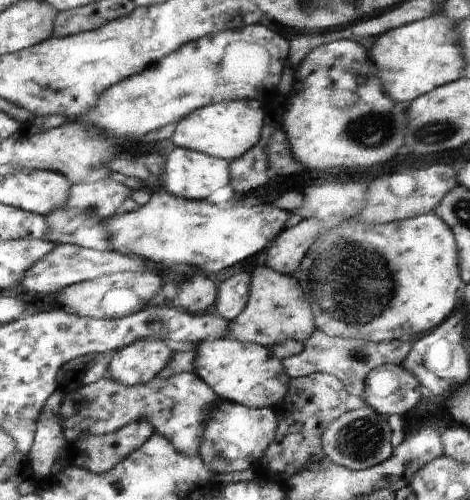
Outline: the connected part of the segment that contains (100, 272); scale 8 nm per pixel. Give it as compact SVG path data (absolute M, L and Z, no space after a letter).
M58 244L56 251L52 251L46 259L42 259L38 265L34 265L28 271L26 279L22 281L22 286L25 289L30 289L30 291L38 291L38 293L59 293L64 291L66 287L82 283L86 280L100 279L105 275L124 272L146 273L145 260L146 258L131 254L124 255L116 250L102 251L76 244Z

